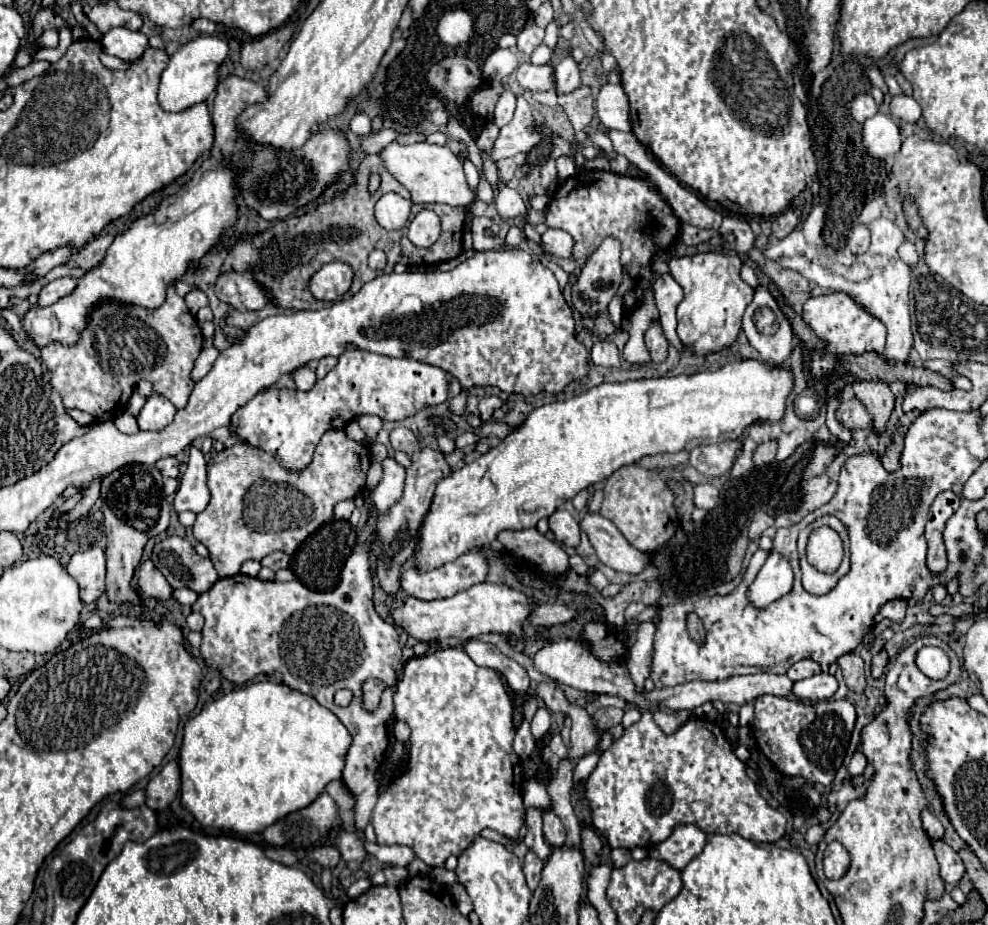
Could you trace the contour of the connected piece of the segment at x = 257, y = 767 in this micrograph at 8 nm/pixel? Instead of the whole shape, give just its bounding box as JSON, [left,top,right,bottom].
[179,681,351,835]

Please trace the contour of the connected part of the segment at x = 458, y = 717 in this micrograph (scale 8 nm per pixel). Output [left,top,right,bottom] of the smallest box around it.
[371,649,523,867]

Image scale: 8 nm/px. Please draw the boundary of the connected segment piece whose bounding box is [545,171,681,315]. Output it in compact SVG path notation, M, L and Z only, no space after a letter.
M587 171L583 175L577 173L573 177L569 177L559 187L559 191L553 195L551 203L547 205L545 225L553 227L553 229L563 229L573 237L575 245L573 245L571 259L577 259L577 261L591 255L605 237L617 237L621 241L621 265L623 265L625 283L619 287L617 295L619 295L619 299L623 303L625 315L631 315L633 311L637 311L645 301L647 287L651 287L657 277L669 273L667 261L661 261L657 255L669 249L669 245L673 243L673 239L679 235L679 229L681 229L681 221L675 217L669 201L651 183L651 179L627 177L627 175L619 175L619 173L613 173L613 171Z

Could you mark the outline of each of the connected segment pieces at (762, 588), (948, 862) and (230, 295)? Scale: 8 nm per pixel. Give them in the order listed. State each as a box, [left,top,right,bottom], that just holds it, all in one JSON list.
[[747,553,793,609],[933,839,965,885],[215,273,271,311]]

